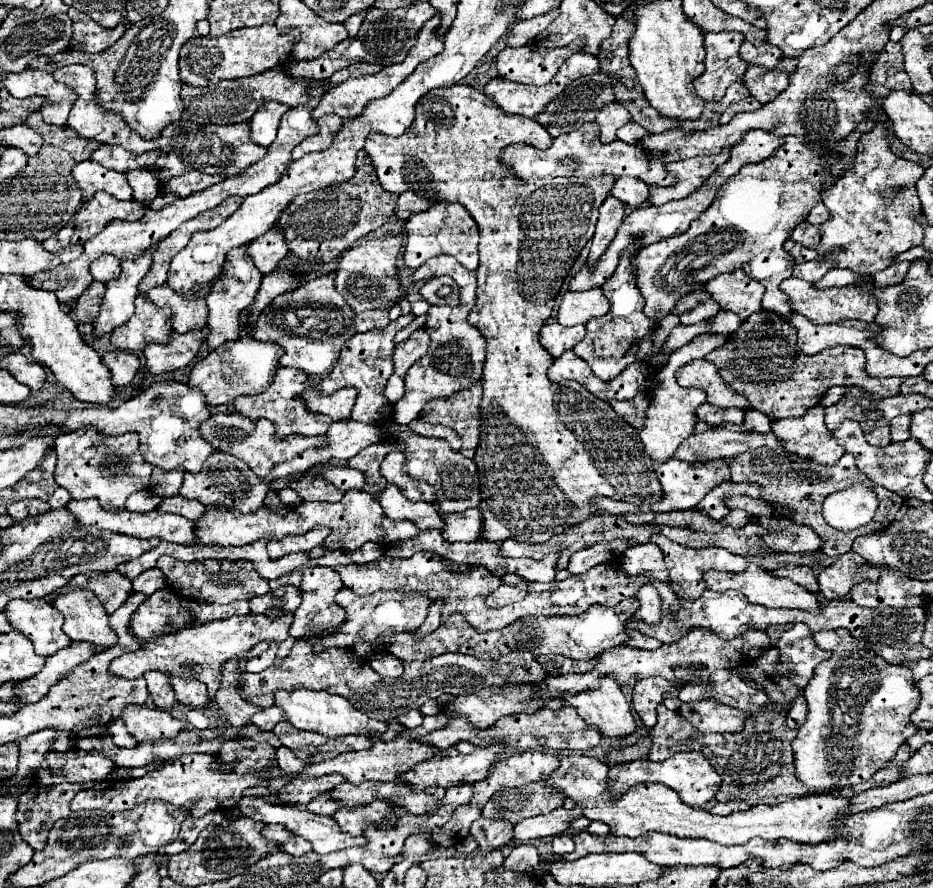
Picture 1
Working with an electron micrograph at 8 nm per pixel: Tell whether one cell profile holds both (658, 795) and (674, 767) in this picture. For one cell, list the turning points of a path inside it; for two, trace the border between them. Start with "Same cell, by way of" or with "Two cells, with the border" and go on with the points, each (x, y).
Two cells, with the border (619, 799), (631, 788), (635, 788), (636, 785), (659, 783), (675, 790), (679, 798), (687, 806), (696, 809)

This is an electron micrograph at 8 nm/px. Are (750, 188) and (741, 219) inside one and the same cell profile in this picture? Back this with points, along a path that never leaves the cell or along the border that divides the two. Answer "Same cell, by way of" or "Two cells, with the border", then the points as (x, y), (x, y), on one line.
Same cell, by way of (745, 204)

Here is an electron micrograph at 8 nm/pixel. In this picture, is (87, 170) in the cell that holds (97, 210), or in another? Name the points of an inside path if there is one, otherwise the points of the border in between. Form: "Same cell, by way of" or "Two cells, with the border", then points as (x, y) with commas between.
Two cells, with the border (82, 203), (90, 202), (99, 192), (104, 192), (108, 195), (114, 196), (117, 200), (131, 201), (134, 199)

